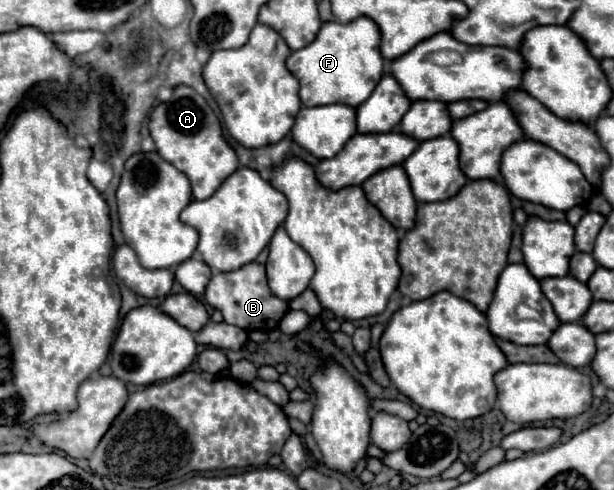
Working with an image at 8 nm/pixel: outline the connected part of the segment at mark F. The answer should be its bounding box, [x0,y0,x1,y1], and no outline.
[287,18,383,108]

